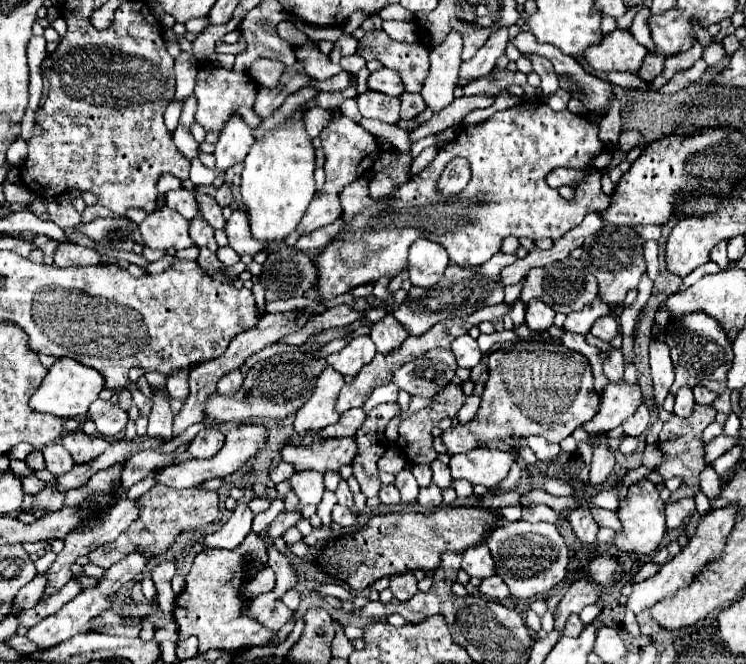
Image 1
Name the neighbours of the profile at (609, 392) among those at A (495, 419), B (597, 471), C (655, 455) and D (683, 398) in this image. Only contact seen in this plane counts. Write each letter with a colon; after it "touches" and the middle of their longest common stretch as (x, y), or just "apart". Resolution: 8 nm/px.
A: touches (597, 410)
B: touches (598, 433)
C: apart
D: apart

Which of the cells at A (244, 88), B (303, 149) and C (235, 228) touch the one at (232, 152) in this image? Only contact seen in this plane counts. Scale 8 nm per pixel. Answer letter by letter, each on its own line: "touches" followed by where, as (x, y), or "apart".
A: touches (240, 118)
B: touches (248, 151)
C: apart

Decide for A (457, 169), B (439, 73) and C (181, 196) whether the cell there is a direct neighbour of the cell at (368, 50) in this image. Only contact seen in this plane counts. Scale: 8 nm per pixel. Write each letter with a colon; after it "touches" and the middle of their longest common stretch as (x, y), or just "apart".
A: apart
B: touches (428, 70)
C: apart

